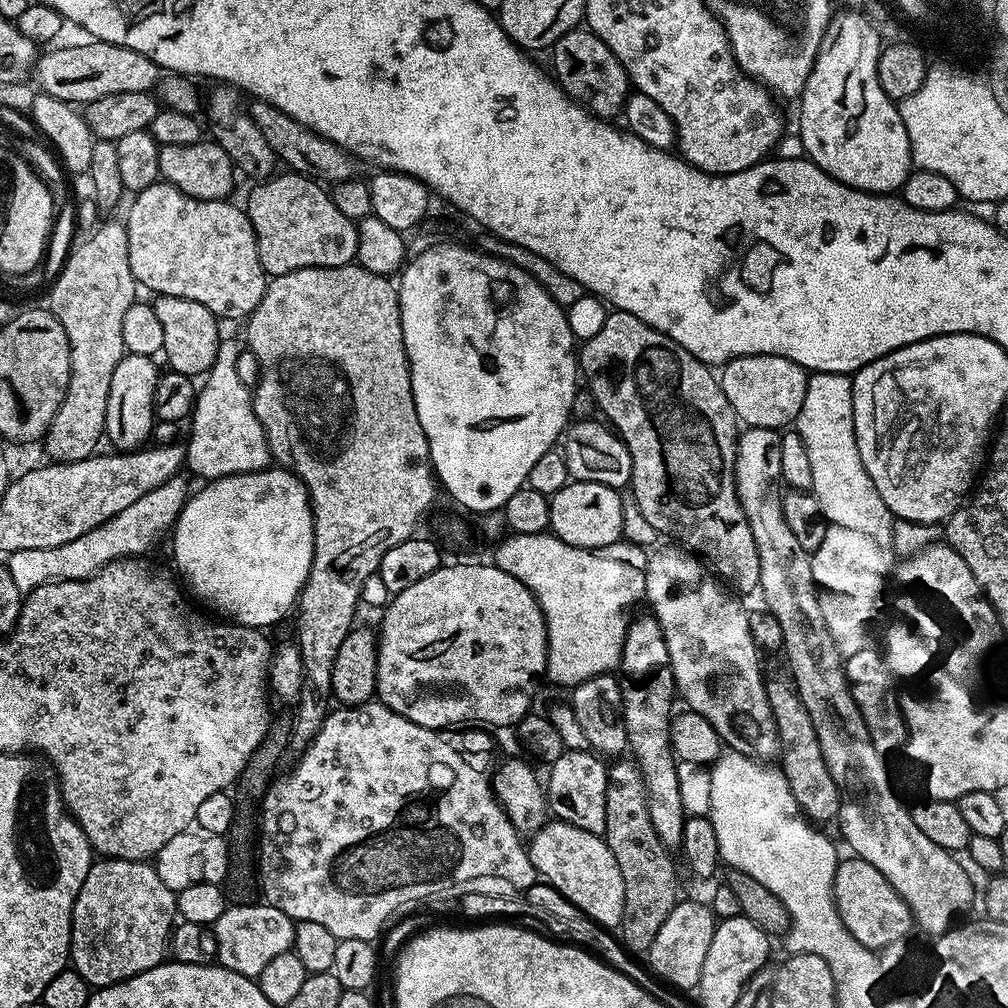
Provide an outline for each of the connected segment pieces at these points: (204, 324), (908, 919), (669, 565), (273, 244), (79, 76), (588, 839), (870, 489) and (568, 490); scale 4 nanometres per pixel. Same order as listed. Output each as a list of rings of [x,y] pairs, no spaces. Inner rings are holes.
[[[156,296],[151,301],[154,314],[158,314],[158,322],[162,322],[162,353],[168,359],[167,367],[173,372],[191,378],[200,378],[211,368],[218,354],[218,346],[222,333],[218,325],[218,317],[202,302],[190,302],[190,298],[174,298],[173,296]]]
[[[857,858],[841,859],[836,865],[832,893],[836,899],[836,909],[850,934],[862,942],[862,946],[873,950],[883,950],[903,941],[908,931],[913,931],[911,910],[903,898],[895,892],[886,880],[870,864]]]
[[[664,542],[661,548],[656,548],[653,552],[649,551],[646,556],[644,565],[644,594],[646,604],[649,604],[651,615],[655,616],[656,620],[662,626],[662,634],[666,638],[666,650],[670,650],[670,666],[672,673],[676,679],[677,693],[685,700],[687,707],[693,712],[702,714],[702,718],[706,718],[706,722],[710,722],[710,726],[714,726],[714,730],[718,730],[720,739],[731,751],[741,752],[744,756],[749,756],[751,760],[759,760],[761,762],[772,762],[772,760],[781,755],[782,745],[778,726],[775,724],[775,719],[772,716],[770,702],[767,701],[767,686],[765,684],[765,673],[760,673],[760,656],[756,646],[756,640],[750,634],[750,622],[748,621],[749,609],[743,608],[737,597],[709,569],[706,567],[703,560],[699,556],[688,551],[687,548],[675,543]]]
[[[282,172],[261,179],[257,183],[260,185],[249,194],[248,204],[246,203],[246,211],[256,235],[258,258],[265,273],[274,277],[290,274],[294,270],[333,268],[353,263],[358,250],[357,221],[346,218],[346,214],[342,214],[342,210],[334,206],[331,191],[321,181],[313,180],[302,172]]]
[[[89,39],[88,44],[72,44],[69,48],[53,47],[39,57],[34,69],[34,84],[39,91],[64,100],[73,106],[87,106],[98,98],[127,92],[152,92],[162,79],[162,69],[146,54],[105,40]]]
[[[552,818],[544,823],[537,832],[531,833],[526,847],[530,862],[541,881],[558,889],[569,902],[578,906],[578,910],[582,910],[591,920],[598,922],[603,928],[619,929],[622,906],[624,905],[624,879],[622,878],[622,870],[618,870],[618,862],[614,858],[614,854],[610,854],[610,846],[604,841],[603,836],[595,836],[586,830],[578,830],[578,826],[567,824],[564,820]]]
[[[814,372],[808,377],[806,386],[806,398],[802,398],[802,410],[794,421],[794,431],[802,438],[806,446],[806,454],[810,454],[810,471],[814,473],[814,482],[810,489],[816,501],[822,506],[822,514],[828,519],[826,538],[822,538],[822,546],[818,546],[816,552],[811,553],[812,573],[814,582],[820,591],[820,605],[822,606],[822,618],[826,618],[826,626],[830,630],[830,638],[834,638],[834,646],[838,646],[841,657],[847,658],[850,654],[858,654],[869,643],[868,623],[876,612],[876,599],[884,592],[884,583],[889,583],[894,572],[894,553],[892,548],[892,523],[894,517],[892,511],[882,502],[882,494],[874,486],[870,474],[866,474],[866,466],[862,466],[862,454],[858,454],[858,442],[854,434],[854,402],[852,401],[852,376],[842,372]]]
[[[572,480],[562,490],[558,490],[548,501],[550,506],[550,531],[562,542],[579,548],[601,548],[617,543],[624,532],[624,504],[620,501],[621,493],[610,486],[602,486],[598,482]]]

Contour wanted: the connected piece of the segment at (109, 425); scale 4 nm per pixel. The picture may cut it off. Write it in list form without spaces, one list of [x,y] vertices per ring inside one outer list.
[[[125,354],[110,378],[110,398],[106,398],[104,436],[113,449],[131,452],[149,443],[154,432],[153,404],[158,379],[157,361],[150,356]]]

